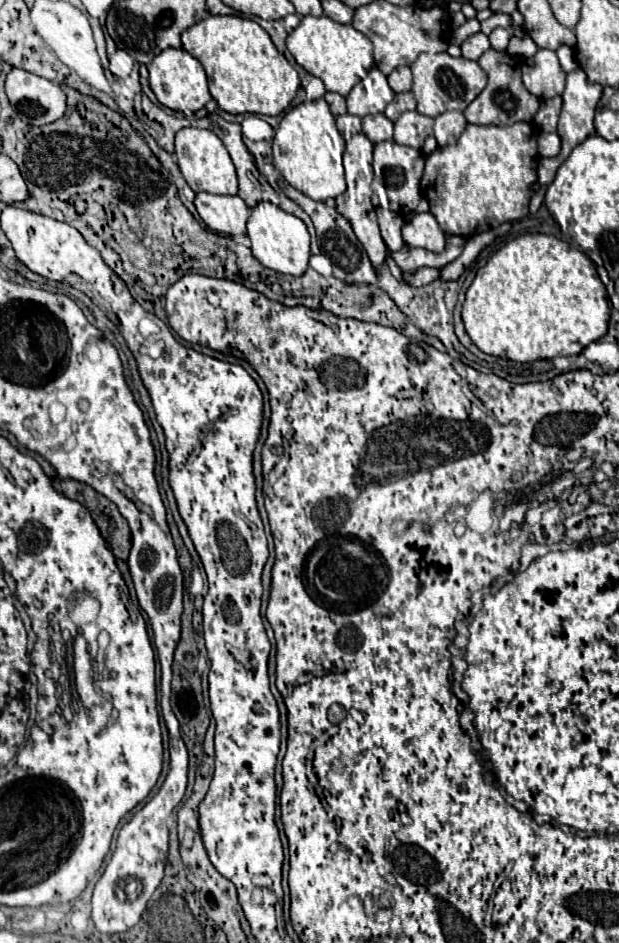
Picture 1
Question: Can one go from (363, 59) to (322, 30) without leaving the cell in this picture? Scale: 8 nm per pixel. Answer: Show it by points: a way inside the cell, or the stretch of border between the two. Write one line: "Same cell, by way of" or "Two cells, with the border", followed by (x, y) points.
Same cell, by way of (361, 58), (329, 37)

